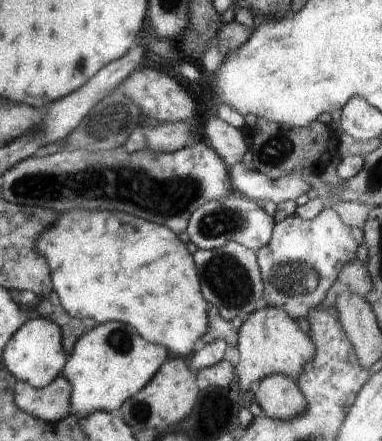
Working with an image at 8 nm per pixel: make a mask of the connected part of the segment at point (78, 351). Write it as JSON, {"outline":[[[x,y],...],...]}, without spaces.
{"outline":[[[98,323],[77,340],[62,370],[71,384],[71,413],[80,420],[95,410],[119,413],[121,405],[149,383],[171,357],[165,346],[147,342],[129,324]]]}

